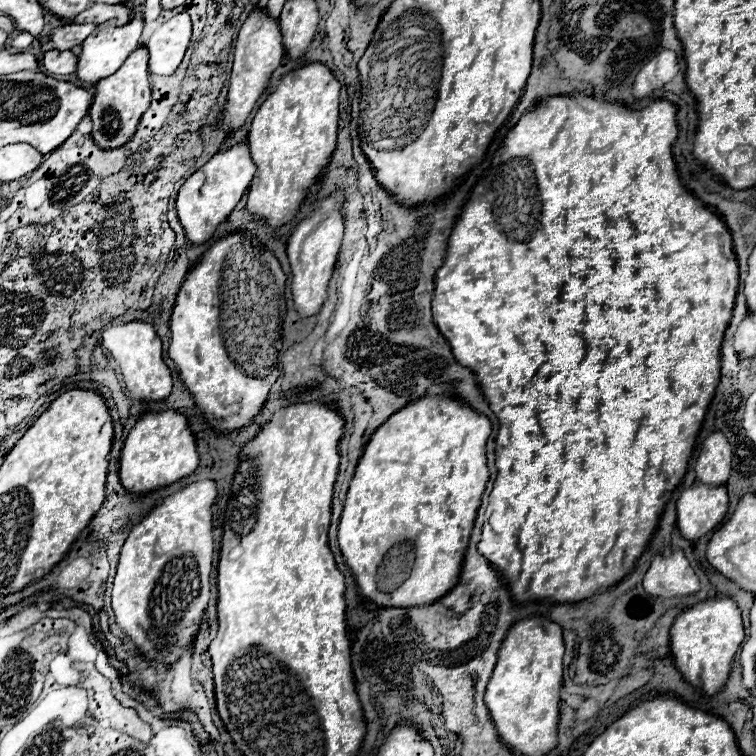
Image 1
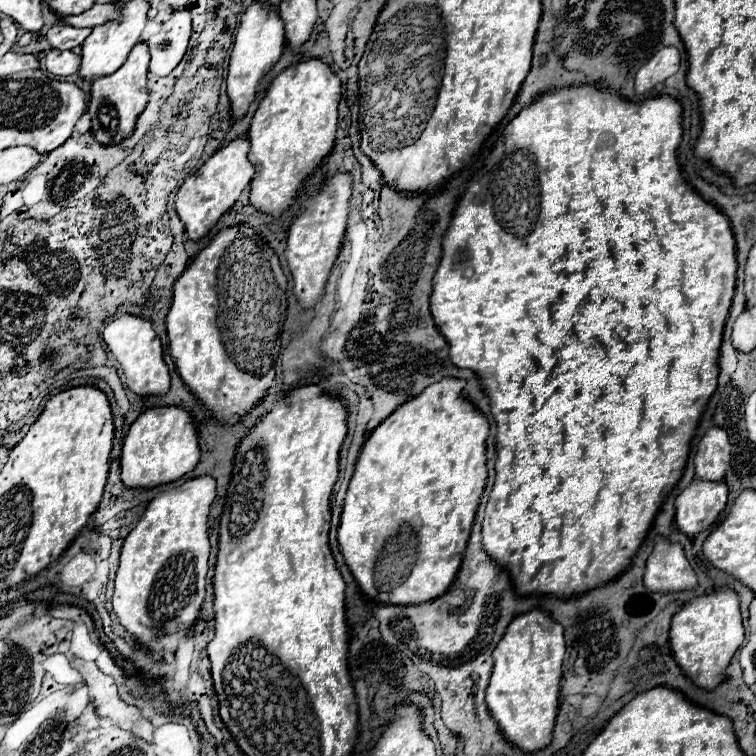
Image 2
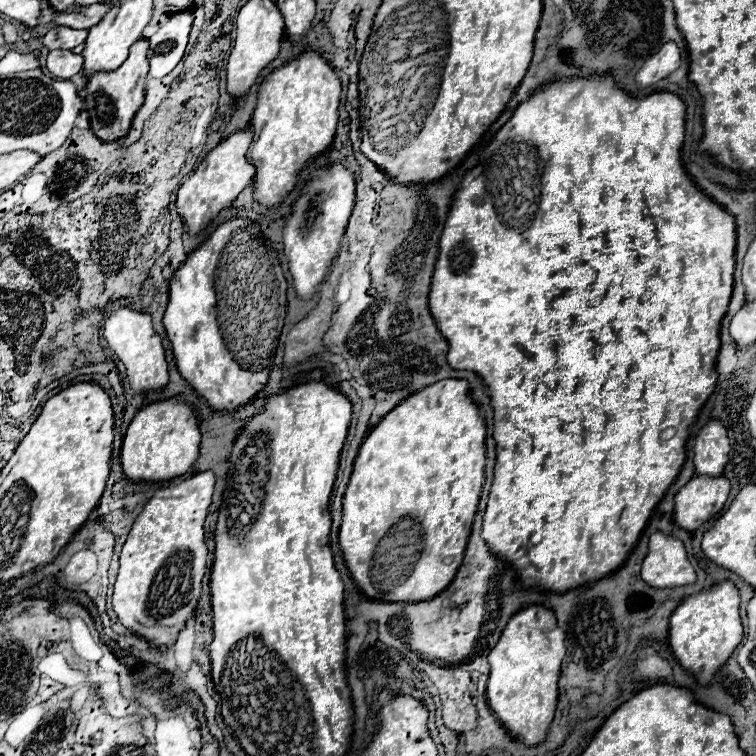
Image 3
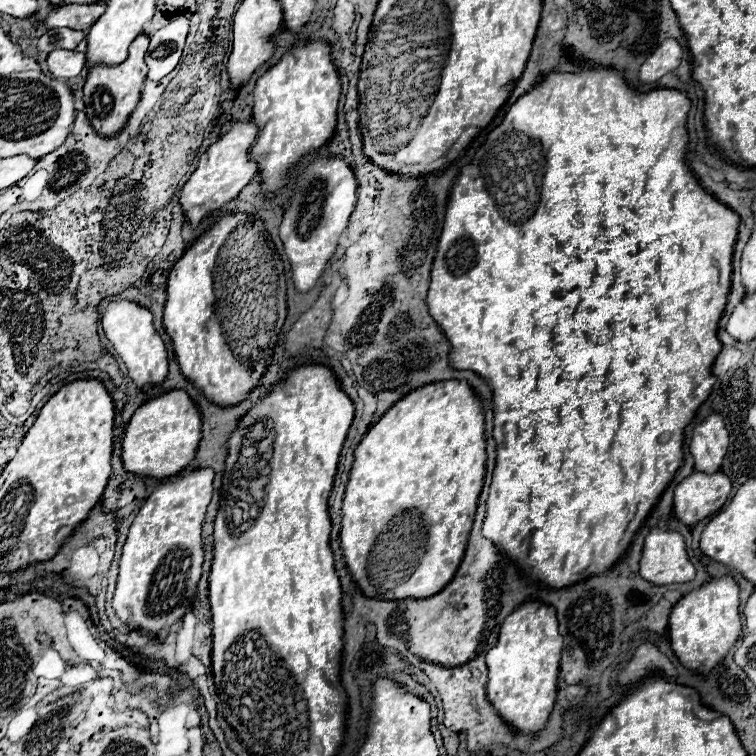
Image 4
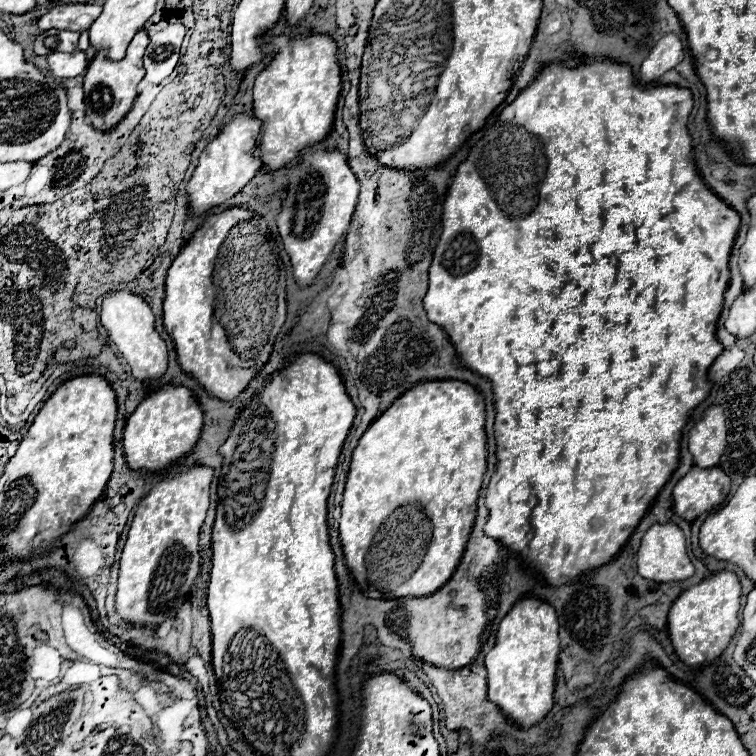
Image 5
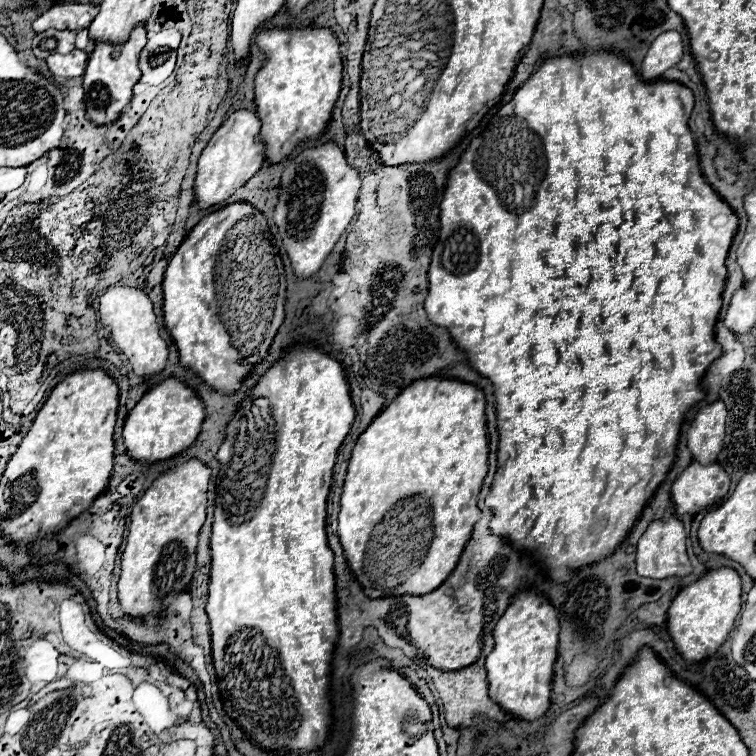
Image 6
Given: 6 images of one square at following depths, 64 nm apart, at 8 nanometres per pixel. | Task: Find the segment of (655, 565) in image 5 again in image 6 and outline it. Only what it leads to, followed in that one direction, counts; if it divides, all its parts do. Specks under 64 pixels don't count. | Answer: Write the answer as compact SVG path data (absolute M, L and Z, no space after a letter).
M676 518L654 520L648 530L640 536L636 544L636 570L644 578L670 578L670 576L686 576L692 572L688 554L686 554L686 532L684 524Z

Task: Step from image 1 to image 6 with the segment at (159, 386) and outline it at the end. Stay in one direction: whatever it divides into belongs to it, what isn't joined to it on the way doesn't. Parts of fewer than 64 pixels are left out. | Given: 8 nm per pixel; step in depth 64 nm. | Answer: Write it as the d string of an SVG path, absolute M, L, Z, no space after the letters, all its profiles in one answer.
M112 286L100 296L100 320L110 326L112 340L120 348L120 352L130 360L136 376L158 374L166 366L168 344L160 338L158 322L152 310L152 300L140 288L132 286Z

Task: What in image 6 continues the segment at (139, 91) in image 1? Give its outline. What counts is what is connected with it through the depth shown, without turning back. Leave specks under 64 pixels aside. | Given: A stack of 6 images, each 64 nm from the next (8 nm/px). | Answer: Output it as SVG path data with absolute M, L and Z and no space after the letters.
M142 24L134 26L130 32L130 38L120 44L120 56L112 58L114 44L110 42L96 42L94 52L88 58L88 66L84 72L84 104L86 104L86 114L92 122L96 124L108 124L114 122L122 108L130 102L132 98L132 88L140 80L140 70L138 70L138 56L142 48L146 46L146 28Z

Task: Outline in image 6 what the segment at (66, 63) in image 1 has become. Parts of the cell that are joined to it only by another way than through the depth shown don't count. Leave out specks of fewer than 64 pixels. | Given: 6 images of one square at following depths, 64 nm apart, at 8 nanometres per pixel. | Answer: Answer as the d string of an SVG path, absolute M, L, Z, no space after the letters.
M74 50L70 54L50 54L46 62L48 70L56 78L76 78L84 74L84 68L88 64L88 54L82 50Z

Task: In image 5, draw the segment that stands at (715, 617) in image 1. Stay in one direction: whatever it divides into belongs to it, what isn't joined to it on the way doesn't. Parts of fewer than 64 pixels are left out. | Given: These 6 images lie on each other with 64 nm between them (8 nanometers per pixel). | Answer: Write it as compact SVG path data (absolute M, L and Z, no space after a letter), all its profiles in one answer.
M720 570L700 584L684 590L672 604L668 614L668 634L676 654L688 666L708 666L728 646L738 630L740 612L740 580L734 572Z

